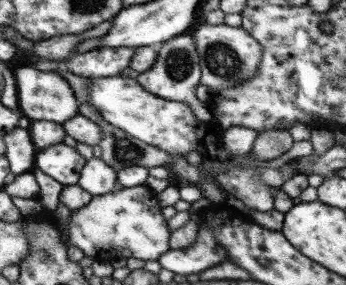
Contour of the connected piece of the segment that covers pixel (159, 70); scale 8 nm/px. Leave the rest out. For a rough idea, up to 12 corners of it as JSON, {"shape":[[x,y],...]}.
{"shape":[[194,36],[166,40],[141,88],[189,104],[197,120],[214,121],[196,96],[201,73]]}

